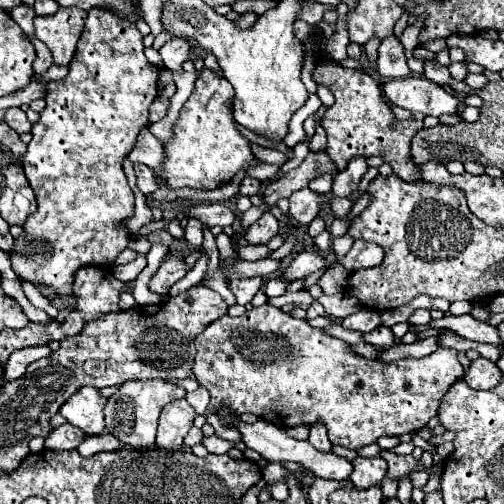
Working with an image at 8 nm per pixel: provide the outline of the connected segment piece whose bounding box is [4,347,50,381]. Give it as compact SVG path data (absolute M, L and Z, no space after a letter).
M28 347L28 349L20 349L20 351L14 351L12 359L6 363L4 367L4 375L6 375L6 381L12 381L12 379L18 379L26 367L42 357L48 357L50 355L50 347Z

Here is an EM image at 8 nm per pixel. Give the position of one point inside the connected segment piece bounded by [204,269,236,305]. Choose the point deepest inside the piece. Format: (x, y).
(219, 283)

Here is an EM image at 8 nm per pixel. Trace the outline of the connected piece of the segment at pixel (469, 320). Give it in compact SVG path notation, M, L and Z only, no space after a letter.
M446 315L444 319L436 321L432 319L428 323L428 327L432 329L452 329L456 335L460 337L466 337L470 341L482 341L482 343L502 343L496 327L484 323L484 321L478 321L470 315L460 315L460 317L452 317L452 315Z

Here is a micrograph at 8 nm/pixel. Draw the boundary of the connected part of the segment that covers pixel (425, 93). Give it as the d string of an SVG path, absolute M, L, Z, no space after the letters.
M424 77L390 79L384 85L384 95L392 105L432 117L454 115L460 105L460 101L454 95L450 95L444 87Z

